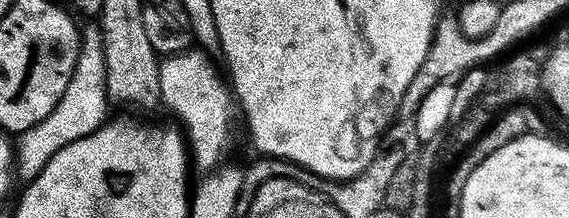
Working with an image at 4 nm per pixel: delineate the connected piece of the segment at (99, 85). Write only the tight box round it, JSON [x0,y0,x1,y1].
[17,25,108,181]

